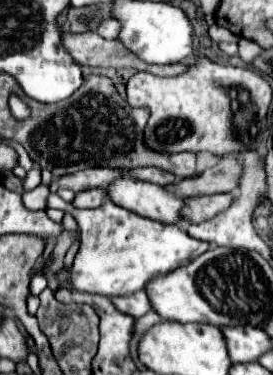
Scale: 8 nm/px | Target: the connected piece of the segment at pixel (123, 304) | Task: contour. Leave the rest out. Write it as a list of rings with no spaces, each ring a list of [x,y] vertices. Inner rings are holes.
[[[137,291],[135,295],[125,295],[125,297],[113,297],[111,303],[121,311],[121,313],[127,313],[131,317],[141,317],[145,315],[151,305],[149,305],[149,299],[145,295],[145,291]]]

